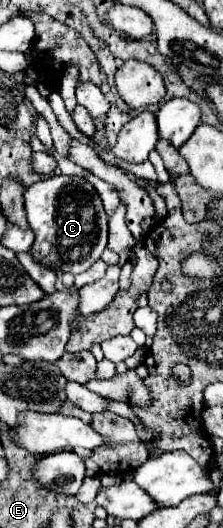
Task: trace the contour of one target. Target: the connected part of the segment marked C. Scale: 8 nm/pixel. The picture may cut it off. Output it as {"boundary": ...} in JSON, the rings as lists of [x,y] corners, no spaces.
{"boundary":[[[50,175],[24,191],[24,207],[36,239],[32,253],[46,267],[58,265],[62,271],[78,275],[102,257],[108,239],[108,215],[96,189],[82,177]]]}

